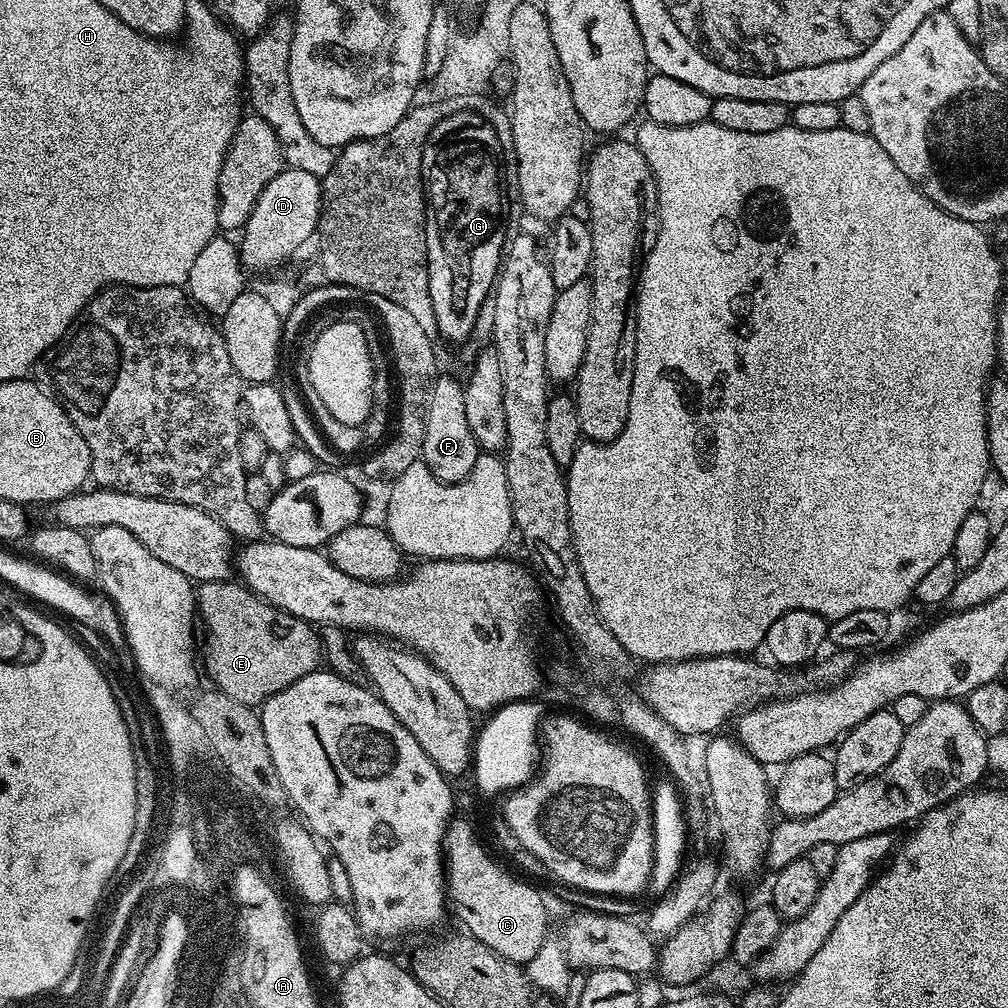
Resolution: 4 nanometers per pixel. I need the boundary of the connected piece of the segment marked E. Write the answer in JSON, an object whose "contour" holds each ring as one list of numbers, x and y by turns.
{"contour":[[235,579,227,580,205,580,195,589,196,593,196,610,198,613,199,623,204,624,204,632,208,635,208,641,202,644,202,668,208,671,208,676,213,680,211,682,214,688,222,694,229,695,235,701,248,704,251,706,263,705,274,694,278,694,286,686,290,686,294,682,298,682,298,678,302,678,306,674,317,671,322,664,322,649,320,646,320,633,308,621,298,618,294,614,284,612,280,608,275,608,270,602,266,602,262,597,255,596,243,583,237,582]]}

